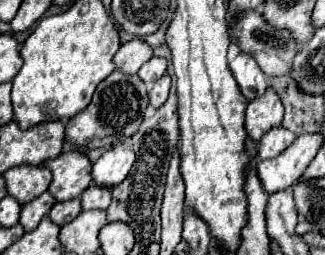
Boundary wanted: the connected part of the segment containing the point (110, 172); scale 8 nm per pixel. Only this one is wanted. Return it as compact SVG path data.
M115 145L113 149L105 151L93 163L93 169L91 169L93 181L91 183L99 187L115 187L127 177L133 163L135 163L135 153L131 149Z

